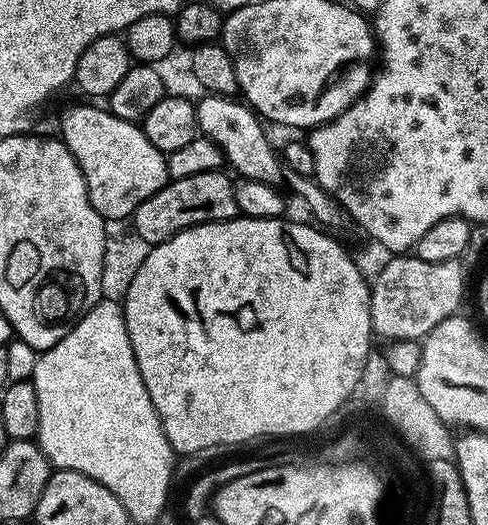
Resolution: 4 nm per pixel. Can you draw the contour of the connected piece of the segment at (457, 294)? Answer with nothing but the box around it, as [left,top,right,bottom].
[370,253,466,341]

